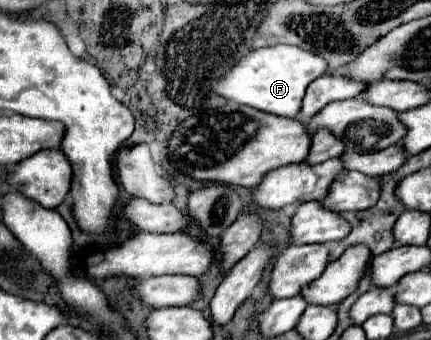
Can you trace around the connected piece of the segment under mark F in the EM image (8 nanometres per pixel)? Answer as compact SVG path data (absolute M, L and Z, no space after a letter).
M276 44L270 48L252 50L242 62L238 62L232 70L228 70L212 88L216 94L228 98L230 102L246 104L262 112L296 118L302 106L304 90L308 84L326 74L327 63L322 56L302 50L298 46Z

